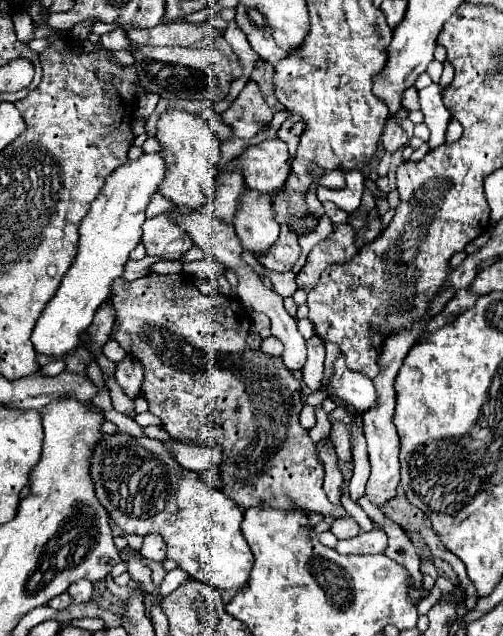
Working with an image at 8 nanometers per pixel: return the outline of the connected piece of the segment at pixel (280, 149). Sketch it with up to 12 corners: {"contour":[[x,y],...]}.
{"contour":[[278,137],[232,161],[248,189],[274,193],[290,175]]}

